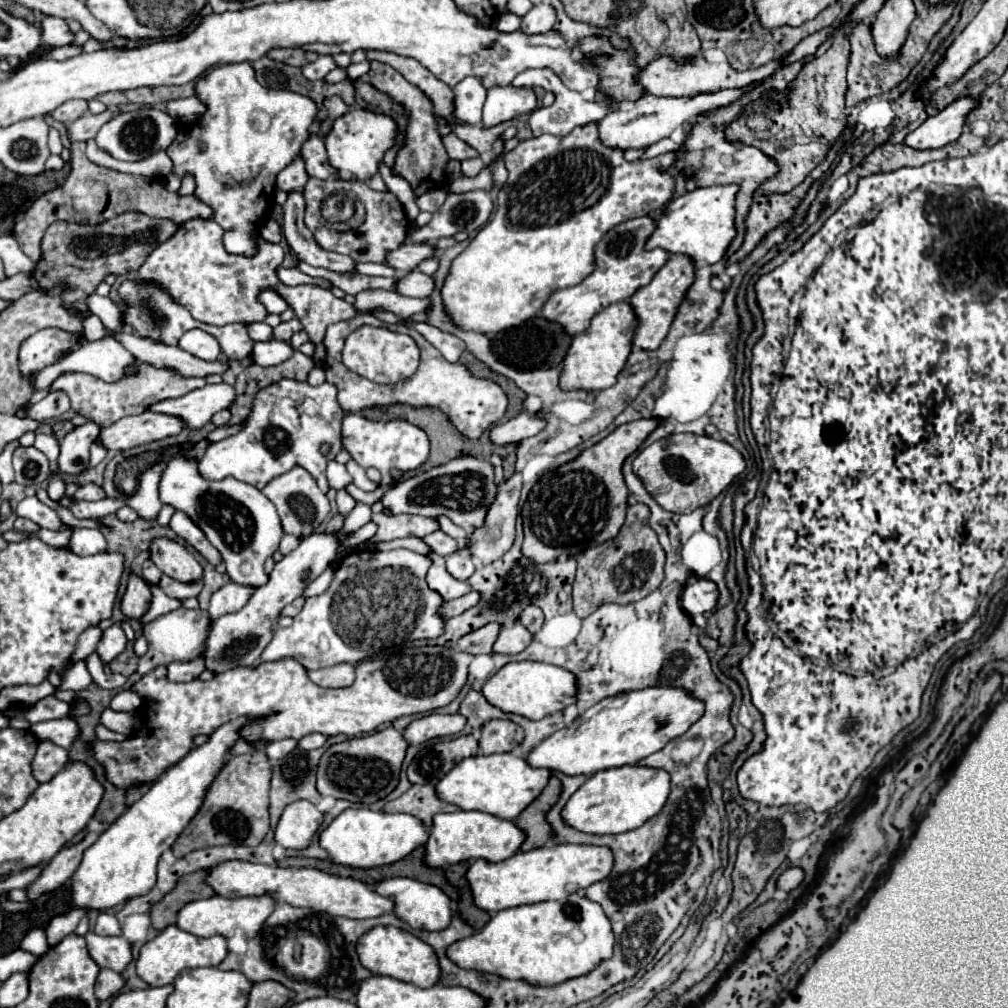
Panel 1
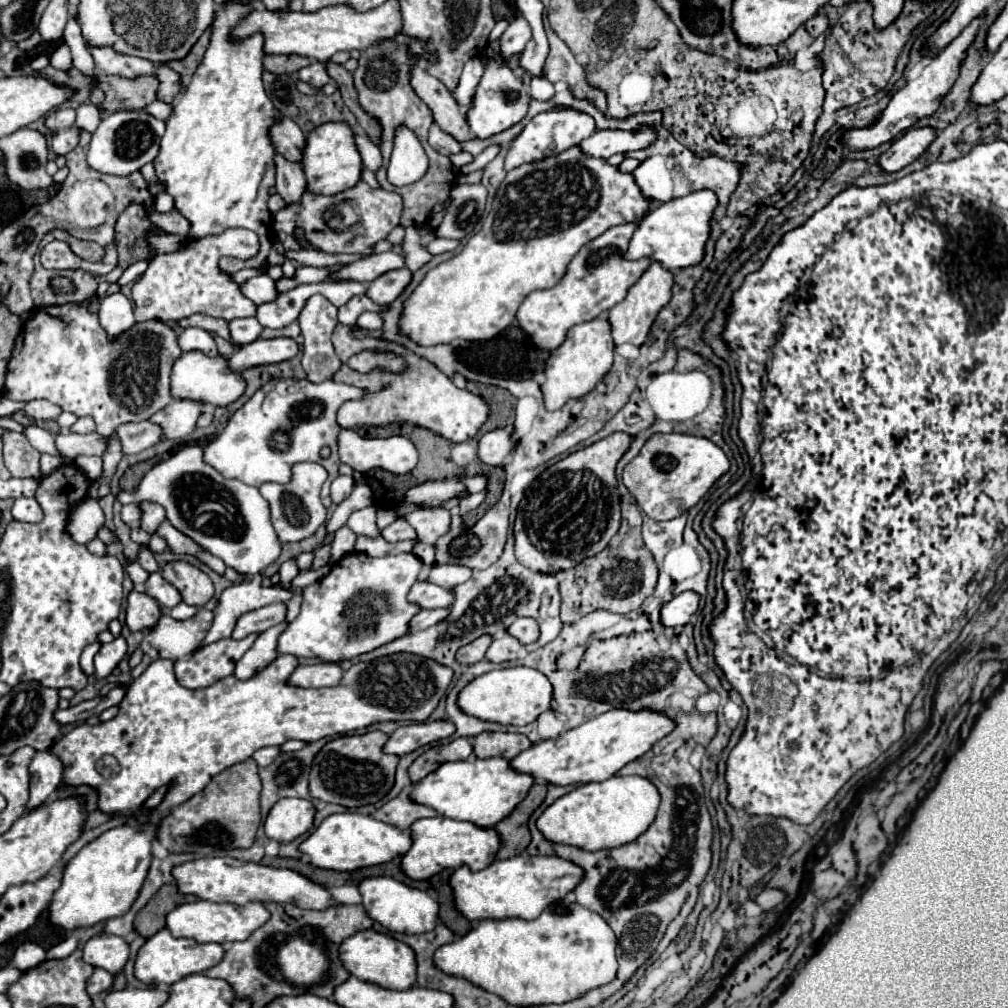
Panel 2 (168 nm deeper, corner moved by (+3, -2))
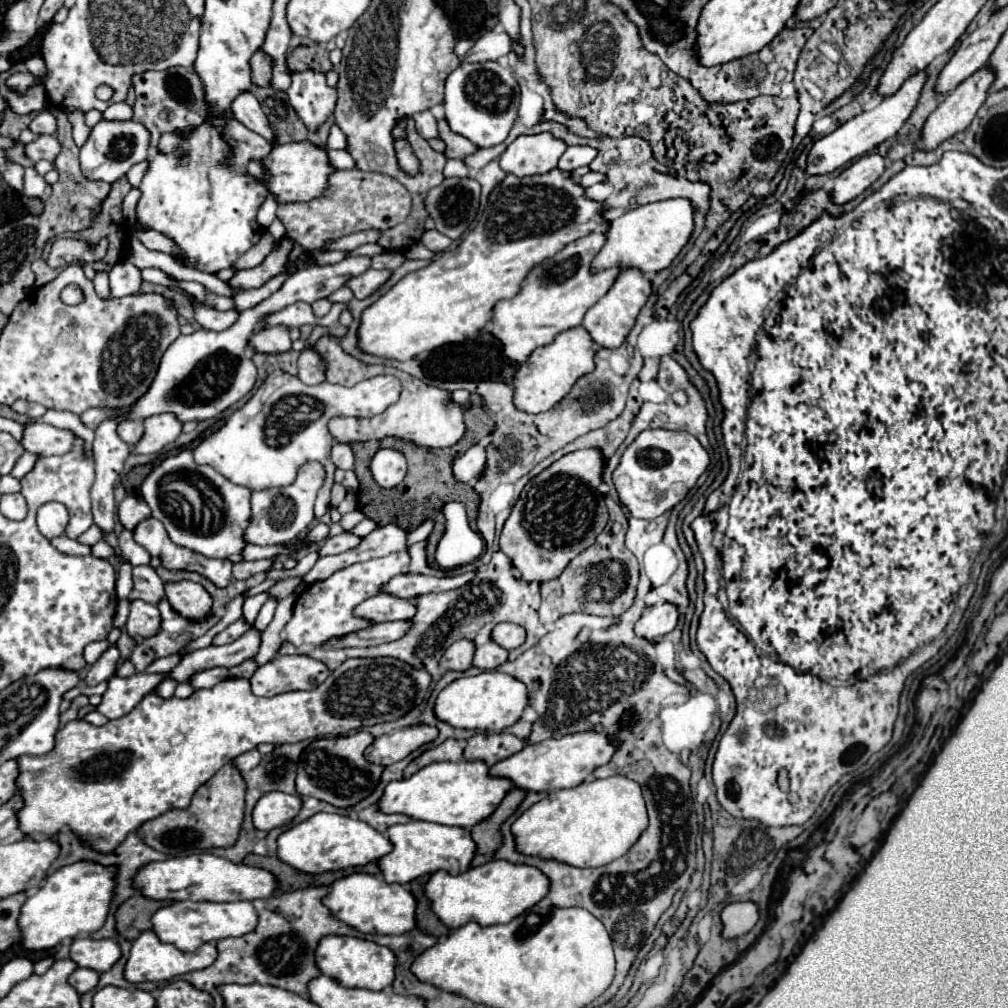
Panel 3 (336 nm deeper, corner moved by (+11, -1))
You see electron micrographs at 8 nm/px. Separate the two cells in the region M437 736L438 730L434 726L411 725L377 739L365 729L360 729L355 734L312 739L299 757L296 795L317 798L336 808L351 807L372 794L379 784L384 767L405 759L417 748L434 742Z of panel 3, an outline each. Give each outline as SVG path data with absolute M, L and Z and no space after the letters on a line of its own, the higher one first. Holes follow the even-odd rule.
M429 725L407 726L374 739L364 752L365 760L371 764L383 767L396 764L405 759L411 752L429 742L434 742L438 736L437 728Z
M360 729L355 734L310 740L310 744L299 757L296 795L317 798L336 808L347 808L362 802L375 790L384 769L383 766L371 764L364 758L364 752L373 740L372 734L365 729Z

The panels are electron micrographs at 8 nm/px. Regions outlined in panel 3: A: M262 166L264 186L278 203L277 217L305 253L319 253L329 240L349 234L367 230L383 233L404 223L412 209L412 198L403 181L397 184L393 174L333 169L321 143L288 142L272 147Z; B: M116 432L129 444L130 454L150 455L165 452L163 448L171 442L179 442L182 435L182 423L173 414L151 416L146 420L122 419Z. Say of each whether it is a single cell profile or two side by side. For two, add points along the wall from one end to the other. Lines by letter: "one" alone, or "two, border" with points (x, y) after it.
A: two, border (334, 169), (329, 174), (326, 185), (318, 195), (307, 201), (291, 201), (278, 205)
B: two, border (142, 421), (143, 433), (130, 447)

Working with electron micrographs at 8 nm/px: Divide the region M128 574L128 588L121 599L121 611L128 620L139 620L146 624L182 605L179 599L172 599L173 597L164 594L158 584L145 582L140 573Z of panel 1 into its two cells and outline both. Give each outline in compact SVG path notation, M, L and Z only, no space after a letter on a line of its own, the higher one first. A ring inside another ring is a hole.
M130 572L128 574L130 576L128 588L121 599L121 611L128 620L140 620L148 612L152 602L152 592L140 573L136 572L134 575L134 572Z
M149 584L149 589L152 592L152 602L148 612L139 620L142 624L149 623L153 619L169 613L169 611L180 608L182 605L179 599L172 599L173 597L168 597L168 595L164 594L164 591L158 587L158 584Z

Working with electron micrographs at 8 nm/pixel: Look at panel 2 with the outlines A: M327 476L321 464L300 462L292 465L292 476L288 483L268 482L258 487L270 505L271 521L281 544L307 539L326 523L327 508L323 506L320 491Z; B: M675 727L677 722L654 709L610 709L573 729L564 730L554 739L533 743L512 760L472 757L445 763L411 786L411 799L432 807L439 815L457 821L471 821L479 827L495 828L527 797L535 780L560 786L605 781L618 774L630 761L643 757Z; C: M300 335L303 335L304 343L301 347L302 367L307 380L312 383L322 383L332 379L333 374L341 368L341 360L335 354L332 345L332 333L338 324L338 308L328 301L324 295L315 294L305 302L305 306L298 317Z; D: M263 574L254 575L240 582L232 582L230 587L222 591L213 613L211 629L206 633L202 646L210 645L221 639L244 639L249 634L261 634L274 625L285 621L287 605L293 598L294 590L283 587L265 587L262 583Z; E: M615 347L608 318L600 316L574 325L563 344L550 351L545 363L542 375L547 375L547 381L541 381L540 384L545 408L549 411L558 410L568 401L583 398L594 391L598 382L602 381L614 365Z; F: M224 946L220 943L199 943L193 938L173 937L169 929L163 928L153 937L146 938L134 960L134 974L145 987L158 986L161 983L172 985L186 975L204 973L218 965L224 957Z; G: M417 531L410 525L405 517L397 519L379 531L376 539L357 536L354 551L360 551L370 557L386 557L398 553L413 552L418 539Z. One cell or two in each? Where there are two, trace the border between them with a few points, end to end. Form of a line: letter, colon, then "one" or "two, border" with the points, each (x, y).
A: one
B: two, border (510, 760), (510, 764), (516, 770), (528, 773), (535, 779)
C: one
D: two, border (285, 603), (282, 601), (272, 602), (245, 612), (233, 626), (231, 637)
E: one
F: one
G: two, border (379, 534), (390, 542), (416, 538)

